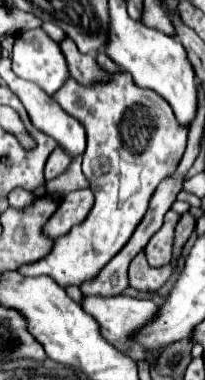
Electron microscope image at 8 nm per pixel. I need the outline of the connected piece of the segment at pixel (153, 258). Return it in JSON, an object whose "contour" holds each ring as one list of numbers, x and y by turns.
{"contour":[[169,210,165,214,165,222,161,226,159,232,155,232,155,236,151,236,149,244,145,246,145,256,149,266,159,268,165,266,171,260,171,244,173,244,173,228,179,220,179,214]]}

